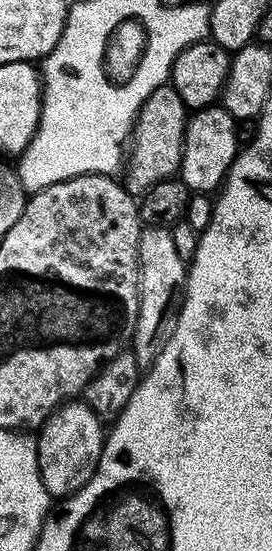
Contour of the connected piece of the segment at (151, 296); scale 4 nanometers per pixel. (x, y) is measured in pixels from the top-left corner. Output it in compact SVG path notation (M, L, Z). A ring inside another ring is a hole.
M161 225L143 228L138 248L138 314L132 342L132 352L139 366L153 365L173 330L179 311L176 298L186 284L187 268L187 262L182 261L176 251L169 228Z

